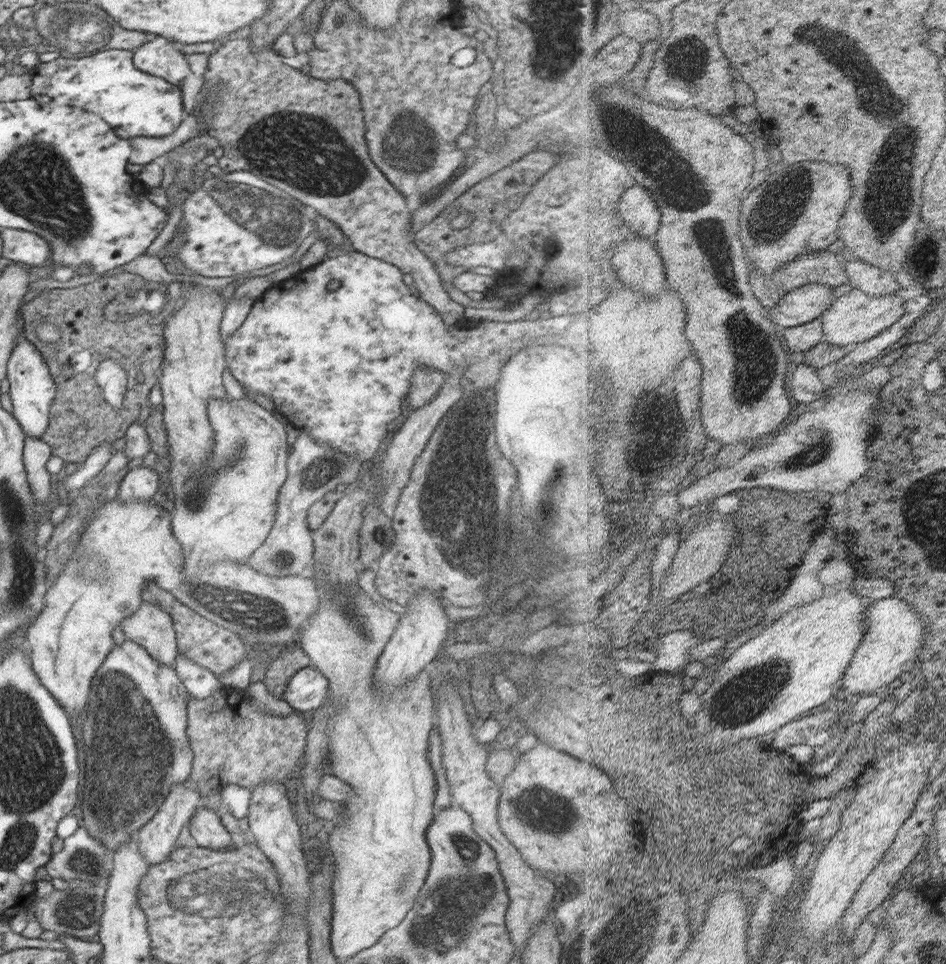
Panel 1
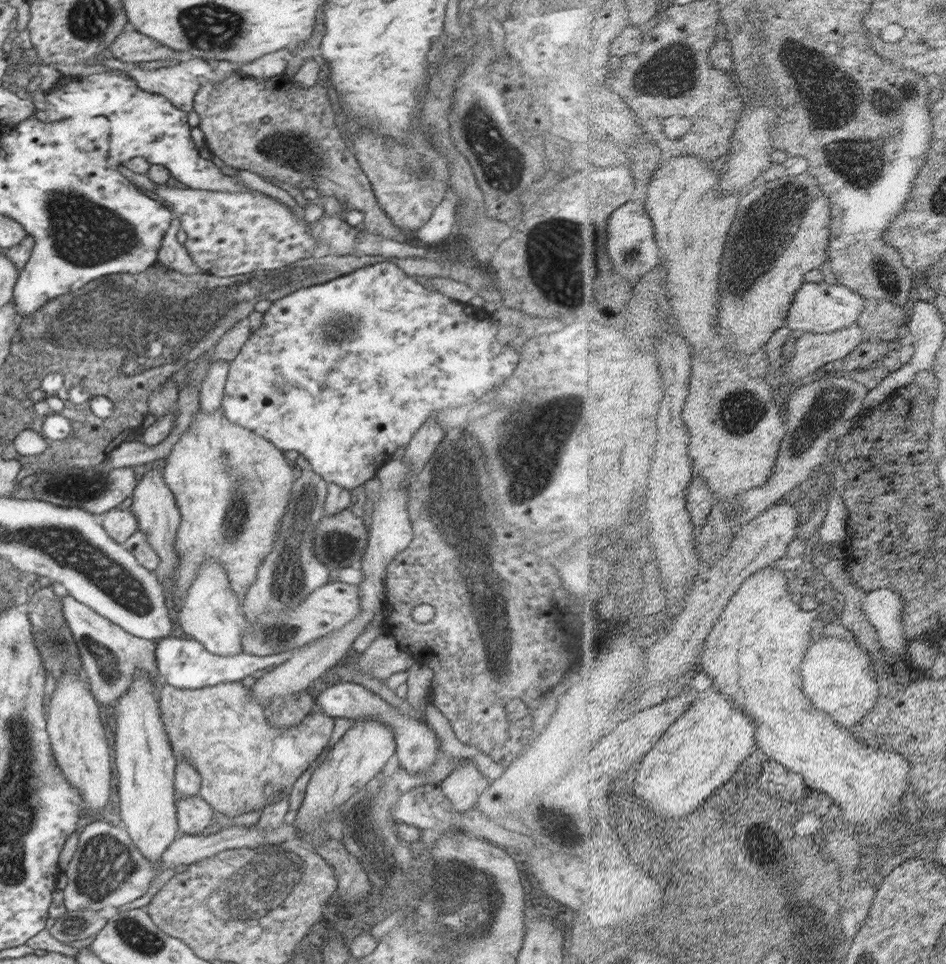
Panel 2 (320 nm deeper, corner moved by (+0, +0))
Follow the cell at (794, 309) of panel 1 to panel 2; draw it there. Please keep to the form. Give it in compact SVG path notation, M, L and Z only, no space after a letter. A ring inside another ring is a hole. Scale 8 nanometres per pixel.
M807 282L799 291L789 314L787 326L796 331L830 334L855 326L866 310L867 297L840 283Z

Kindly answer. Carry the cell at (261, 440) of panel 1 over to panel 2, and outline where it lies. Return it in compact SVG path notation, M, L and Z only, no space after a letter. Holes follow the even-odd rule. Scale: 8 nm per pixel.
M207 558L199 574L183 598L178 617L175 620L176 630L190 634L203 647L220 656L234 656L243 652L243 632L251 628L245 614L240 612L240 598L237 597L232 584L226 576L226 570L218 558Z

